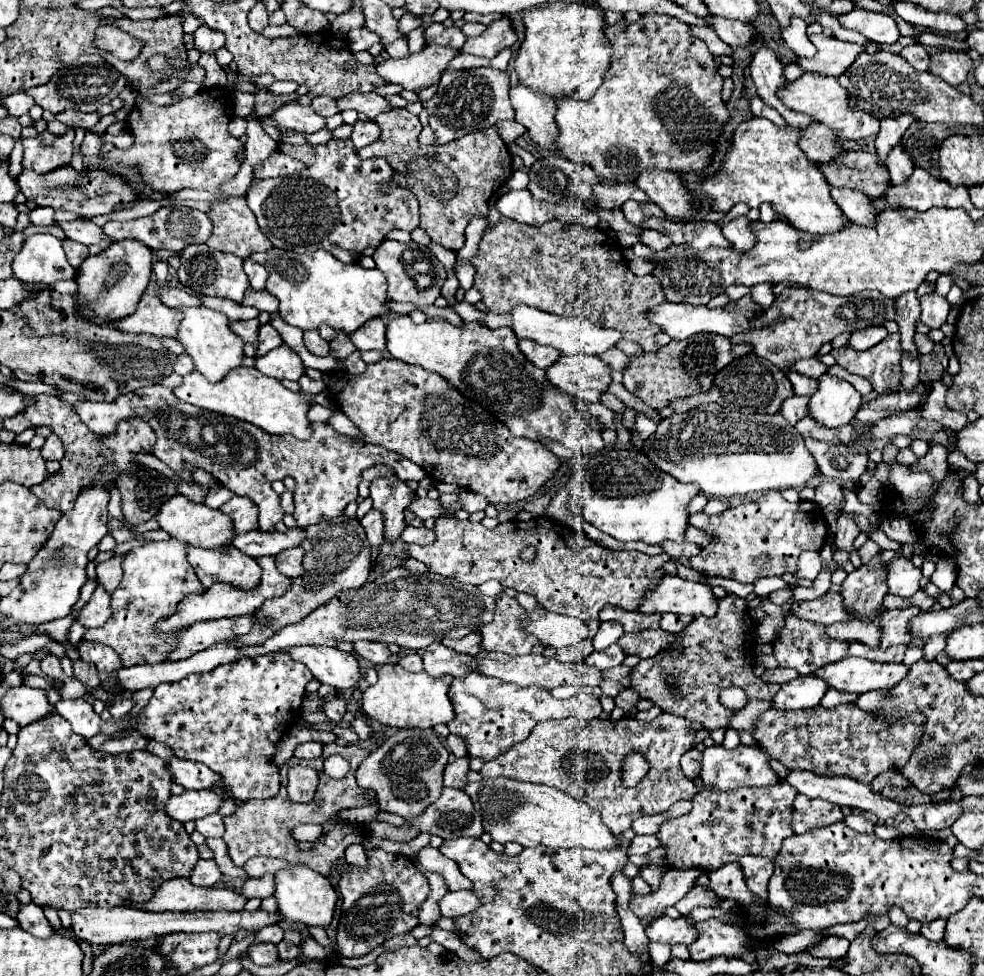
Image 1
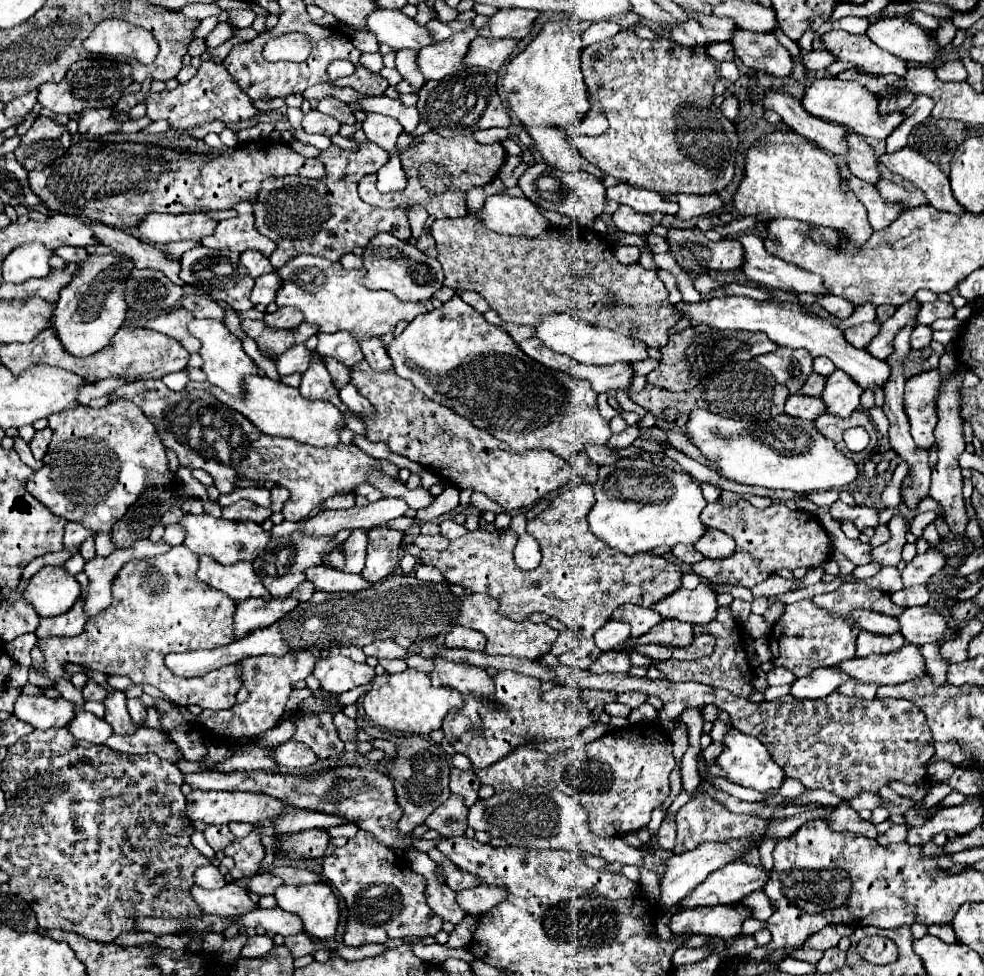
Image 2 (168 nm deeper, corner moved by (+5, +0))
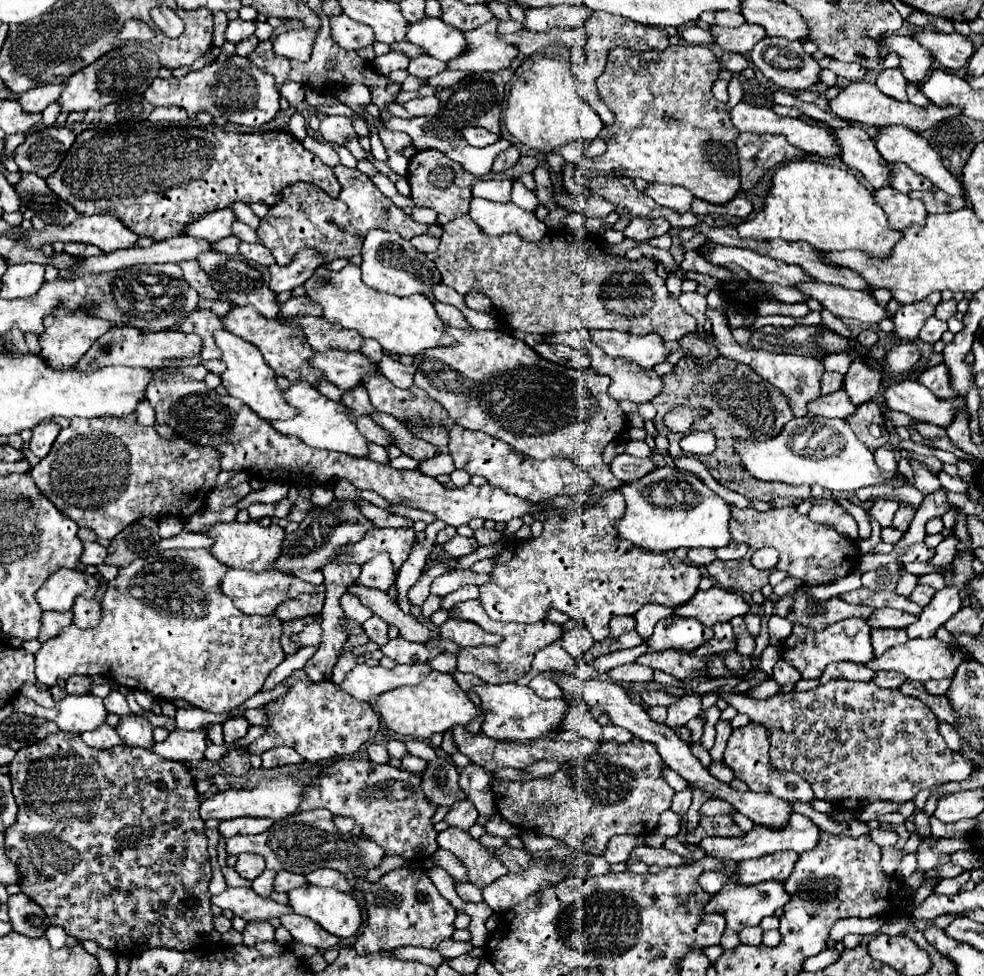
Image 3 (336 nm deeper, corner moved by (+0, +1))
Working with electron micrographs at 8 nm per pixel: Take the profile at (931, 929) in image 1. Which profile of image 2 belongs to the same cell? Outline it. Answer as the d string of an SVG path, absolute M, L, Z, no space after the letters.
M930 925L928 927L928 935L934 935L938 939L946 941L946 943L954 943L956 941L956 935L954 935L950 925Z

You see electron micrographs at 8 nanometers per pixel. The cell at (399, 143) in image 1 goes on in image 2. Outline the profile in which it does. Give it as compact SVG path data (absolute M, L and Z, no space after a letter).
M426 133L418 145L408 145L404 149L396 147L396 153L402 161L402 167L408 177L408 187L402 193L386 195L382 203L372 203L378 207L396 207L404 203L422 205L430 217L464 217L466 215L466 193L472 187L482 187L496 179L506 153L500 143L480 145L472 135L460 135L444 139L436 133Z

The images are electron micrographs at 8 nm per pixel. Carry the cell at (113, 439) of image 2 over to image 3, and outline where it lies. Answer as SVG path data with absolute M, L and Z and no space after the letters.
M103 416L103 418L93 418L93 420L85 420L85 418L77 418L77 420L71 420L71 424L67 428L61 430L61 434L57 436L57 440L53 442L53 448L51 452L31 470L31 476L37 484L37 488L69 518L73 518L81 528L89 528L93 530L99 538L107 538L107 540L113 540L123 528L127 528L129 524L133 524L135 520L139 520L141 516L149 516L153 520L159 520L167 514L171 516L179 516L183 520L191 518L193 514L201 512L205 508L205 500L207 500L207 494L215 488L215 478L217 474L221 472L221 464L219 464L219 458L221 458L221 452L217 452L215 448L211 446L199 446L199 444L193 444L193 442L187 442L183 440L181 436L173 436L173 438L163 438L155 432L153 426L139 426L137 424L137 416L125 416L125 418L115 418L115 416Z

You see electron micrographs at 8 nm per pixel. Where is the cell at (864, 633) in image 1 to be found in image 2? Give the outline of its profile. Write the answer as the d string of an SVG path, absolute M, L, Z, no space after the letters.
M858 611L854 615L854 621L862 631L868 631L868 633L876 633L876 635L898 633L896 617L890 617L890 615L880 615L880 613L872 613L872 611Z

